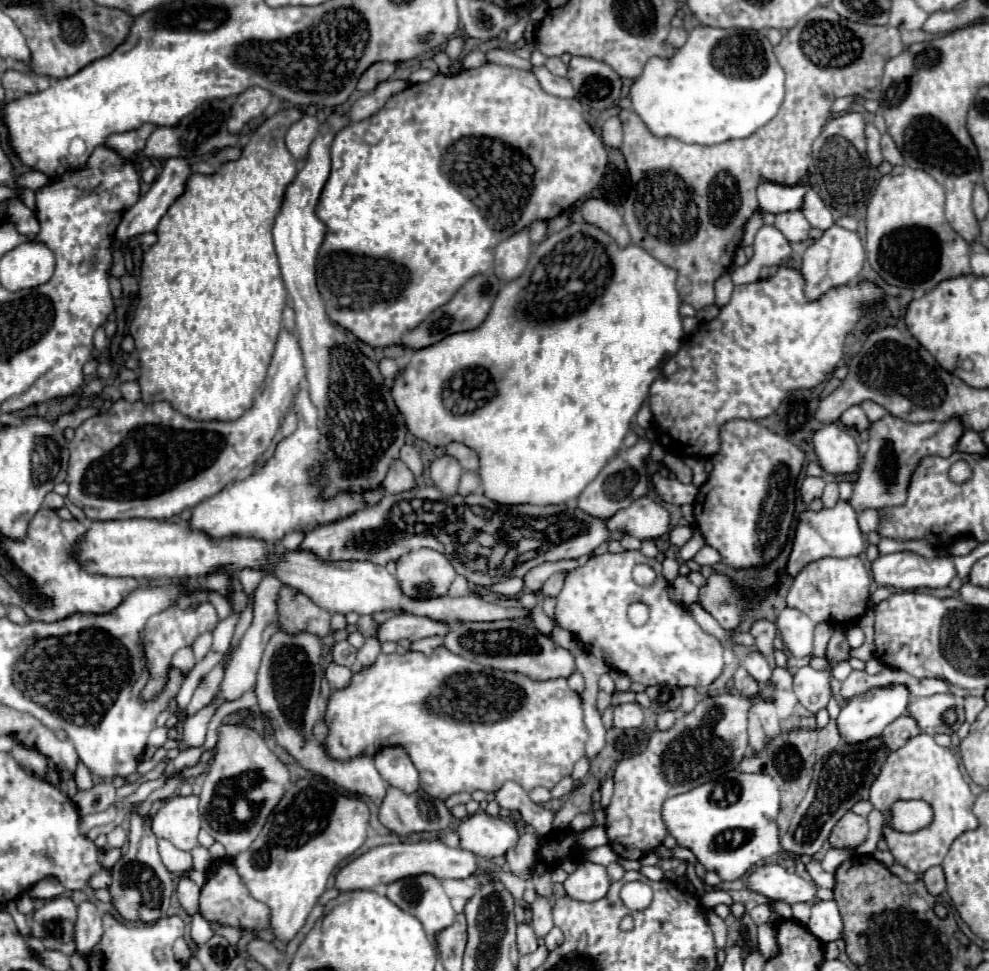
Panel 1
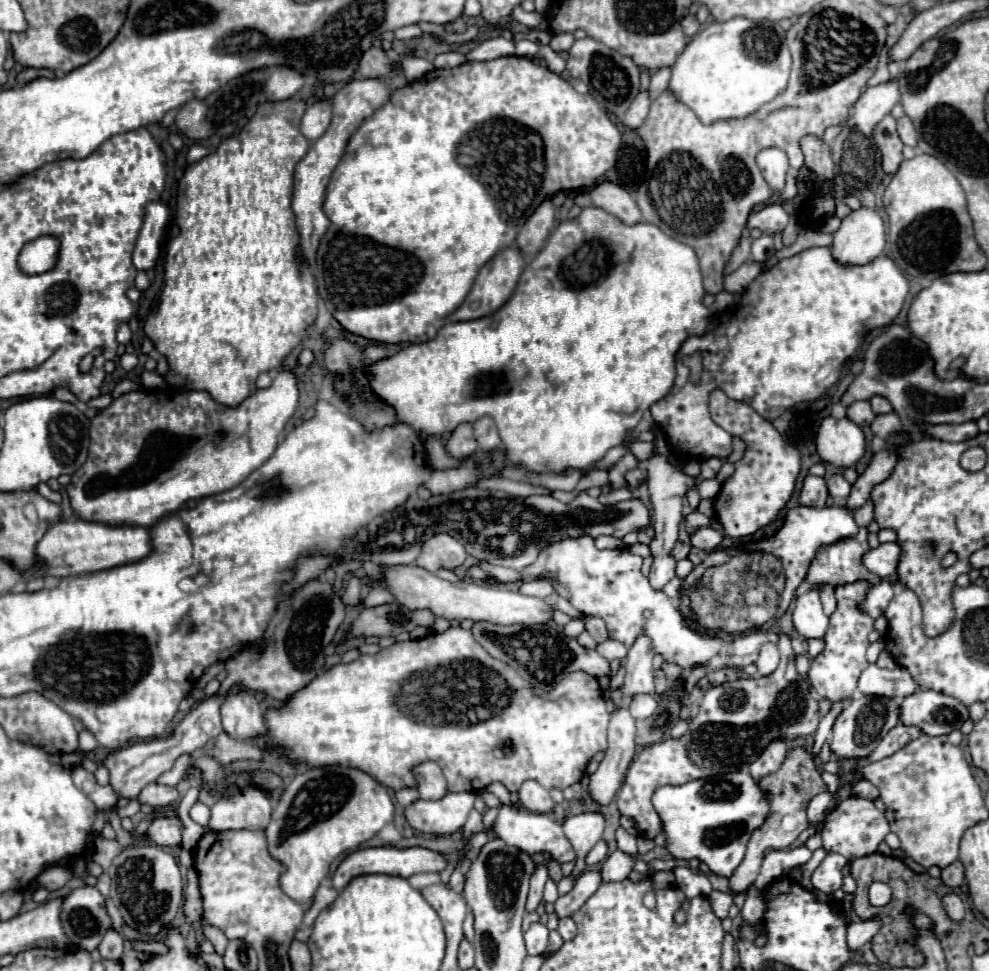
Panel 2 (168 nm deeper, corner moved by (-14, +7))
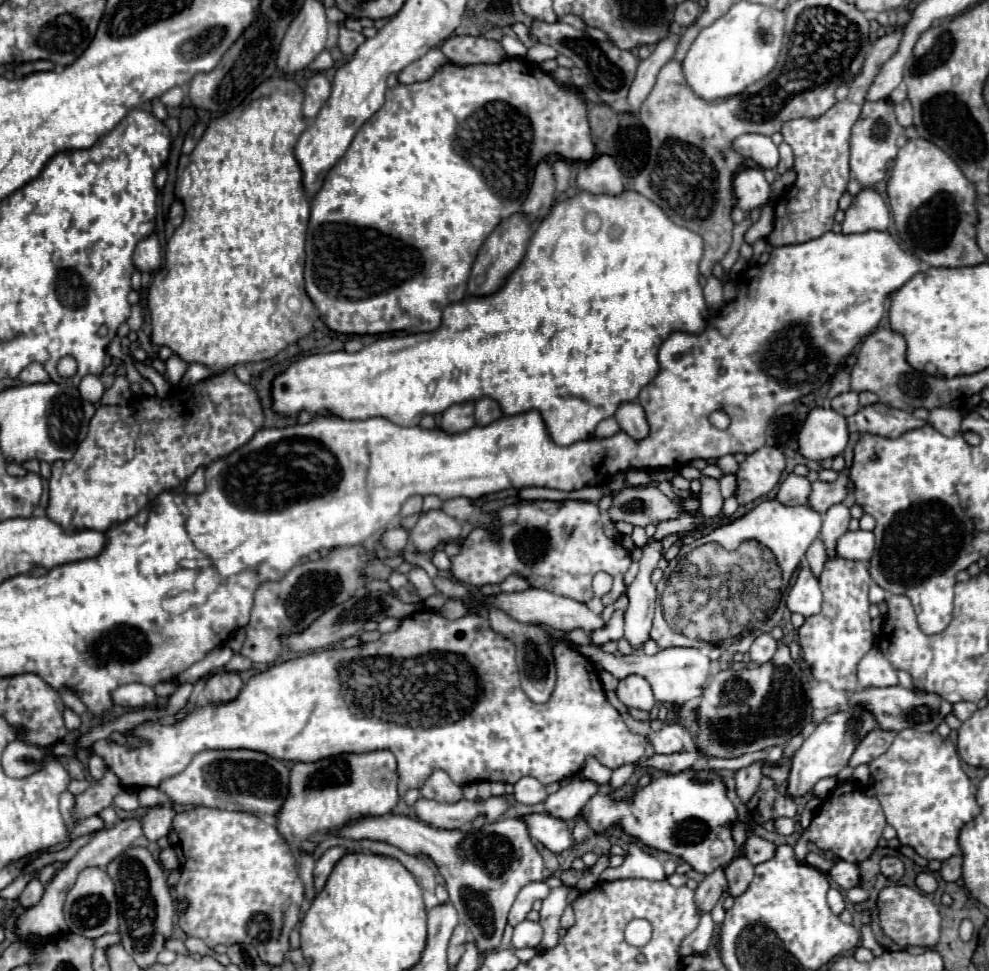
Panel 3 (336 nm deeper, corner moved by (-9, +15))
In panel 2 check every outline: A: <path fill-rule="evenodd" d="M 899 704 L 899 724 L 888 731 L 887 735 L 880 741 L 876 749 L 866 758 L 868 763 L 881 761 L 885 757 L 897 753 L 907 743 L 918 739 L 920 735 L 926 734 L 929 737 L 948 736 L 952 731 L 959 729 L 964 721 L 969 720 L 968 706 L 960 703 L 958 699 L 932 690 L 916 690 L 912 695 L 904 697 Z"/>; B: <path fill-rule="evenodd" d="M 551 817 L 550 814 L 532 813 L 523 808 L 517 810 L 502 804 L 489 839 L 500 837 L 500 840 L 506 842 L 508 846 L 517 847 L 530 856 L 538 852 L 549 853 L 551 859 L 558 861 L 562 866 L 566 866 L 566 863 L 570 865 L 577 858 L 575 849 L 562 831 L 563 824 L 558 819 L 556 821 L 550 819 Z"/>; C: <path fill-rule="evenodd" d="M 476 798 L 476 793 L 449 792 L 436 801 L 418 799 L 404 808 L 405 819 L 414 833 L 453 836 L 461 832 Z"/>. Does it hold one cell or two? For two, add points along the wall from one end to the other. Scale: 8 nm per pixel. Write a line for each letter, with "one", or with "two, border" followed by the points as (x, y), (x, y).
A: two, border (899, 724), (916, 726), (923, 733)
B: one
C: one

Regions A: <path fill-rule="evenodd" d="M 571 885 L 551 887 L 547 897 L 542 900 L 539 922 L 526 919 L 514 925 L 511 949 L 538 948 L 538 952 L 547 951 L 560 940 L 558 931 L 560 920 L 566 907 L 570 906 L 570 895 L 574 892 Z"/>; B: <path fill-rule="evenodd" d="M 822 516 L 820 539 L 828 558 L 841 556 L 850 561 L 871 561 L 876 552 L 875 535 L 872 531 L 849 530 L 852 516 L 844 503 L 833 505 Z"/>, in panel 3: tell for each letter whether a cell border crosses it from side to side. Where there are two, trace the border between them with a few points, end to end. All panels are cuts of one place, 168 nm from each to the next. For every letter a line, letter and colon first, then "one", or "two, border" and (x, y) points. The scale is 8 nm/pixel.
A: two, border (539, 922), (543, 933), (538, 948)
B: two, border (850, 530), (847, 530), (836, 543), (836, 553), (838, 555)

